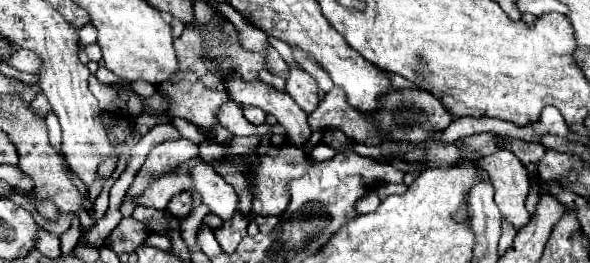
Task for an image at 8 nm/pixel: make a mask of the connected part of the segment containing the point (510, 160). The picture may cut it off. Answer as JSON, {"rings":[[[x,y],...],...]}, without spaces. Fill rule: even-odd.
{"rings":[[[497,146],[497,152],[481,158],[481,168],[487,170],[491,184],[495,188],[495,204],[499,206],[503,218],[509,218],[515,228],[529,222],[529,212],[525,210],[525,198],[529,194],[529,174],[513,152],[505,146]]]}

